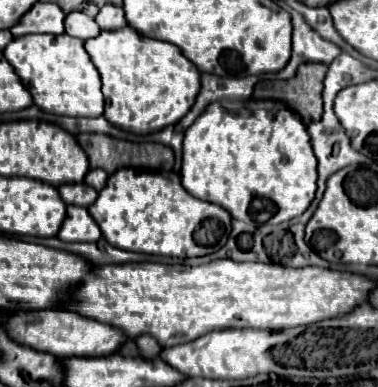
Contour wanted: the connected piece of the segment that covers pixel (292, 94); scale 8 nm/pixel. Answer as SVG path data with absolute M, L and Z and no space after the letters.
M302 63L288 81L274 81L264 99L278 99L294 109L308 125L322 117L322 79L328 67L322 63Z

